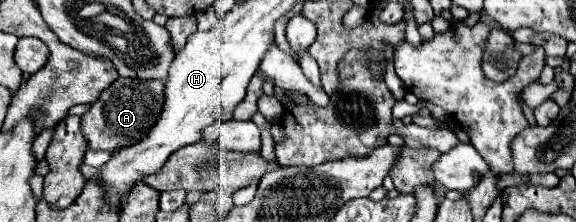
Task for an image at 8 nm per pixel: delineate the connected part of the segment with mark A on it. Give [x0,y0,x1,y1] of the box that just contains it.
[82,78,164,152]

